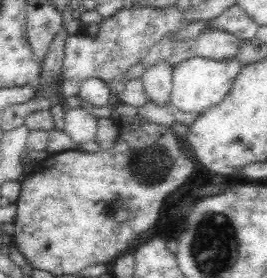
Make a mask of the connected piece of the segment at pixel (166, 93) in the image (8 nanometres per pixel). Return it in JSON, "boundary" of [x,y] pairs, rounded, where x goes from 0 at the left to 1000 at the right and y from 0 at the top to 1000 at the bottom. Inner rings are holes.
{"boundary":[[[599,216],[539,252],[524,281],[551,335],[551,360],[596,381],[637,374],[644,266],[648,241],[633,234],[633,216]]]}

